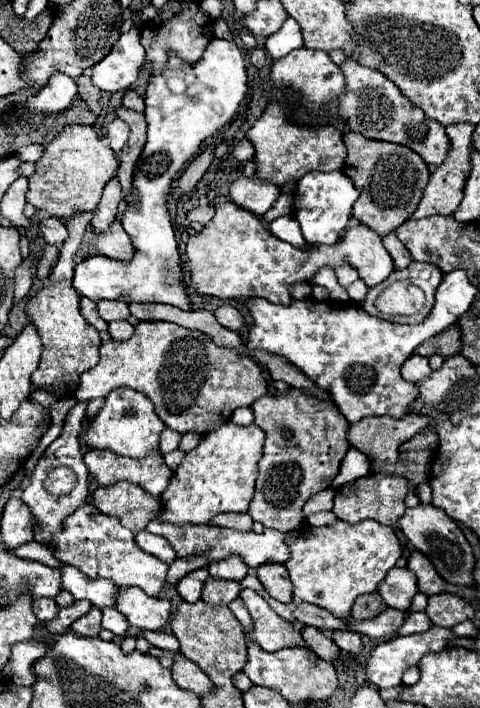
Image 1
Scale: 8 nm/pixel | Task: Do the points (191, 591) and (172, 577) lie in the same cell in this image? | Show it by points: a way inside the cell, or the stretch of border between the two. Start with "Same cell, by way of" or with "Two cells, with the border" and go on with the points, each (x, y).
Two cells, with the border (177, 587), (179, 580), (181, 578), (184, 578), (187, 574), (190, 574), (195, 570), (199, 570), (199, 568), (208, 567)

